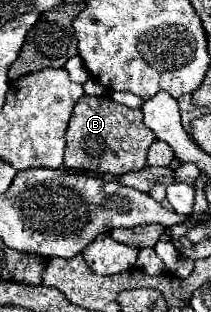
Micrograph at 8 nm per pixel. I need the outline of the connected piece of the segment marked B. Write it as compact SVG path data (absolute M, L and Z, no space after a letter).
M83 95L73 107L65 139L67 147L63 165L67 169L119 177L129 171L141 171L147 165L147 149L155 141L155 135L143 125L143 113L139 109L119 105L109 95Z

